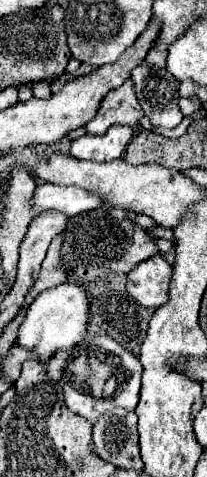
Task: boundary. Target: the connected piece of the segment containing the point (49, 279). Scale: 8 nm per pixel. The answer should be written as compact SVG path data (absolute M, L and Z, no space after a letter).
M58 235L58 237L54 237L54 241L52 241L52 245L50 245L50 249L48 249L48 255L46 255L46 259L44 259L44 263L42 263L40 277L36 279L36 283L34 283L32 289L28 291L24 303L22 303L20 311L18 311L20 317L24 317L26 307L30 305L30 301L36 299L38 293L42 293L44 289L50 289L50 287L54 287L54 285L60 285L60 283L67 281L67 274L60 265L61 247L62 235Z

